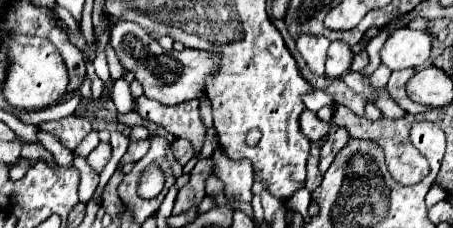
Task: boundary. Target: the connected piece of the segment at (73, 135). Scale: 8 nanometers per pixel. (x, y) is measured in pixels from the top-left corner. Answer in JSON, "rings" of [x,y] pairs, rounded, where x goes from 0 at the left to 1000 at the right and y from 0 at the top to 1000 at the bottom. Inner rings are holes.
{"rings":[[[157,500],[126,535],[95,535],[95,544],[86,544],[86,561],[117,579],[121,596],[130,596],[139,640],[148,640],[152,658],[166,658],[170,632],[201,579],[201,535],[183,509]]]}

